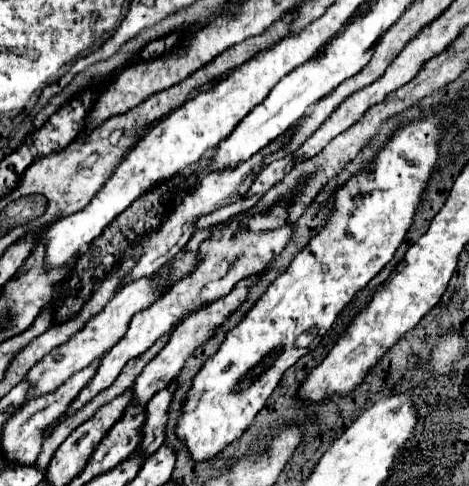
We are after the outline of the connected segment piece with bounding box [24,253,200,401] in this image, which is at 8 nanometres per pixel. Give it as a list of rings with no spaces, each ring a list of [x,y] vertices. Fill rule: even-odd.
[[[186,253],[182,259],[178,259],[174,263],[174,271],[168,279],[168,283],[160,281],[160,283],[154,283],[152,279],[138,279],[136,283],[126,283],[122,287],[120,293],[116,293],[110,303],[98,313],[94,315],[92,319],[86,321],[86,325],[76,333],[72,335],[66,343],[62,343],[60,347],[54,347],[48,355],[44,355],[44,359],[40,359],[24,377],[24,381],[28,383],[28,401],[38,397],[38,395],[46,395],[46,393],[52,393],[56,391],[68,377],[72,377],[76,371],[82,371],[84,367],[88,367],[94,359],[102,357],[112,345],[116,345],[116,341],[120,341],[124,337],[124,331],[128,329],[128,323],[132,319],[132,315],[136,311],[142,311],[144,307],[150,307],[156,299],[160,299],[160,295],[164,293],[160,289],[160,285],[172,285],[174,279],[180,279],[184,275],[190,273],[190,269],[198,263],[198,253]]]

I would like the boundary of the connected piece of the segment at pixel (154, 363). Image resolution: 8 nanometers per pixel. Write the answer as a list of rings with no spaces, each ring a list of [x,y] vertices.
[[[252,279],[240,281],[224,299],[218,299],[216,303],[210,303],[208,307],[202,307],[200,311],[188,315],[188,319],[184,319],[184,323],[180,323],[180,325],[174,329],[174,333],[170,335],[170,339],[168,339],[168,343],[162,347],[162,351],[156,353],[156,355],[148,361],[148,365],[144,367],[144,371],[136,377],[134,387],[132,387],[134,395],[132,395],[132,403],[130,403],[130,405],[140,405],[140,407],[144,407],[144,403],[148,403],[148,399],[152,399],[152,395],[154,395],[156,391],[160,391],[160,389],[164,389],[164,387],[170,385],[170,381],[172,381],[172,379],[176,377],[176,373],[182,369],[182,365],[186,363],[186,359],[190,357],[190,353],[192,353],[196,347],[204,345],[204,343],[212,337],[212,333],[216,331],[216,325],[222,325],[222,321],[246,299],[246,289],[248,289],[250,281],[252,281]]]

